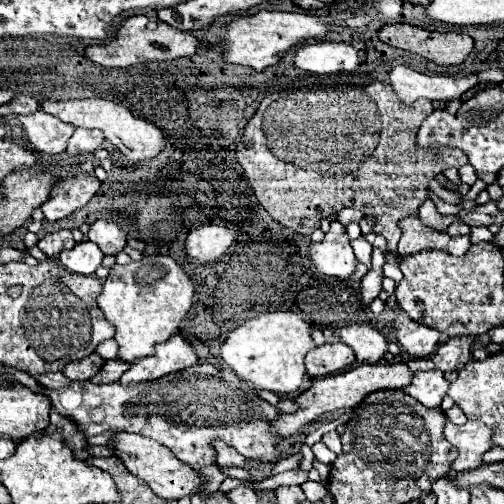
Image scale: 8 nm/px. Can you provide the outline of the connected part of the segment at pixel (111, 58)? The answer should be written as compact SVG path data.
M132 16L128 18L122 28L118 30L118 36L106 44L90 46L86 48L86 58L94 64L108 66L108 68L128 68L138 62L150 62L150 60L174 60L174 58L186 58L192 56L198 50L200 42L184 30L172 28L164 24L158 16Z

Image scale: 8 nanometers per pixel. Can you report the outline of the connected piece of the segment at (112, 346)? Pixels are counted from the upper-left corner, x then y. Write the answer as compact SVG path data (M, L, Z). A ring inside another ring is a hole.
M104 340L102 344L98 344L96 352L102 356L102 358L116 358L116 352L118 352L118 344L114 340Z

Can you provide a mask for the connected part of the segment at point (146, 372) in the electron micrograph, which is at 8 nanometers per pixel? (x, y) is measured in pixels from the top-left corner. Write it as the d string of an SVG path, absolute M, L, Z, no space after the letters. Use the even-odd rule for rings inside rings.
M174 334L164 344L156 344L156 352L152 356L136 360L136 364L132 364L128 372L124 372L120 382L128 384L156 380L170 372L184 370L196 362L198 362L196 348L182 334Z

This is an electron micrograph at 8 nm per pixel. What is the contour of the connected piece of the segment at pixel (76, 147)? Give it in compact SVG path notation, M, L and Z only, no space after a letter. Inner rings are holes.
M76 128L72 138L68 140L68 154L84 154L94 152L104 146L104 134L100 130L88 130L88 128Z

